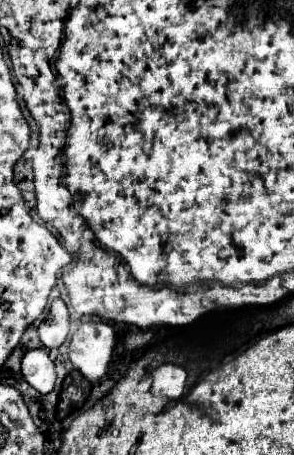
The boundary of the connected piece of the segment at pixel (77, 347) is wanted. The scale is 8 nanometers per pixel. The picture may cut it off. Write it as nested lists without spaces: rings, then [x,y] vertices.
[[[86,322],[74,332],[70,362],[90,384],[96,384],[106,374],[116,344],[115,334],[106,322]]]

